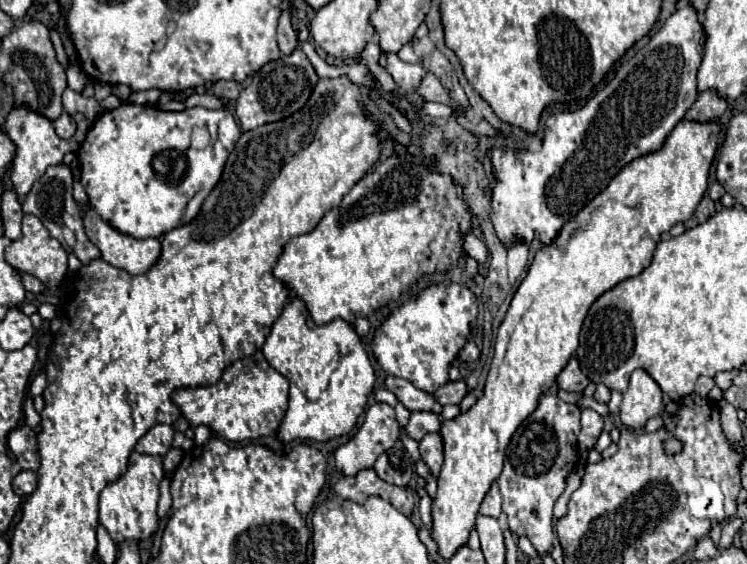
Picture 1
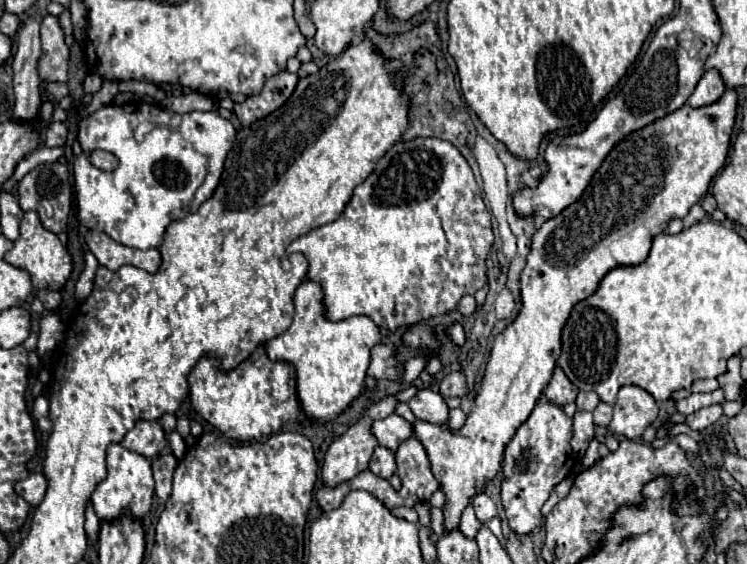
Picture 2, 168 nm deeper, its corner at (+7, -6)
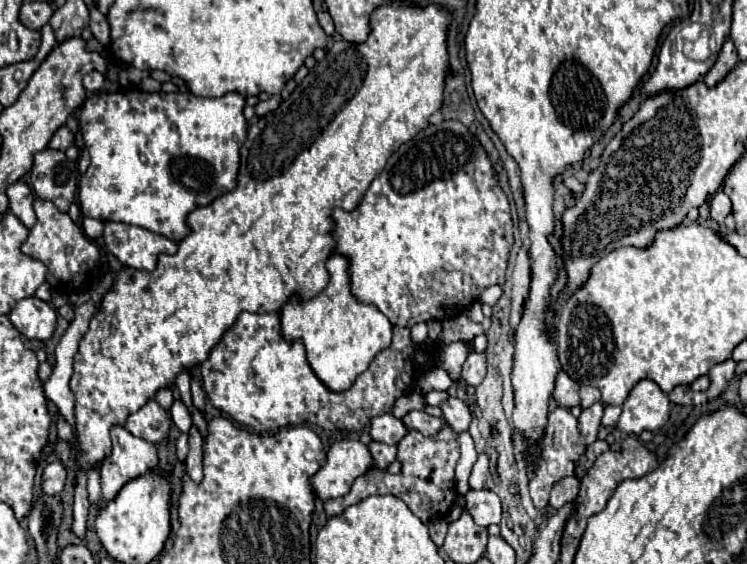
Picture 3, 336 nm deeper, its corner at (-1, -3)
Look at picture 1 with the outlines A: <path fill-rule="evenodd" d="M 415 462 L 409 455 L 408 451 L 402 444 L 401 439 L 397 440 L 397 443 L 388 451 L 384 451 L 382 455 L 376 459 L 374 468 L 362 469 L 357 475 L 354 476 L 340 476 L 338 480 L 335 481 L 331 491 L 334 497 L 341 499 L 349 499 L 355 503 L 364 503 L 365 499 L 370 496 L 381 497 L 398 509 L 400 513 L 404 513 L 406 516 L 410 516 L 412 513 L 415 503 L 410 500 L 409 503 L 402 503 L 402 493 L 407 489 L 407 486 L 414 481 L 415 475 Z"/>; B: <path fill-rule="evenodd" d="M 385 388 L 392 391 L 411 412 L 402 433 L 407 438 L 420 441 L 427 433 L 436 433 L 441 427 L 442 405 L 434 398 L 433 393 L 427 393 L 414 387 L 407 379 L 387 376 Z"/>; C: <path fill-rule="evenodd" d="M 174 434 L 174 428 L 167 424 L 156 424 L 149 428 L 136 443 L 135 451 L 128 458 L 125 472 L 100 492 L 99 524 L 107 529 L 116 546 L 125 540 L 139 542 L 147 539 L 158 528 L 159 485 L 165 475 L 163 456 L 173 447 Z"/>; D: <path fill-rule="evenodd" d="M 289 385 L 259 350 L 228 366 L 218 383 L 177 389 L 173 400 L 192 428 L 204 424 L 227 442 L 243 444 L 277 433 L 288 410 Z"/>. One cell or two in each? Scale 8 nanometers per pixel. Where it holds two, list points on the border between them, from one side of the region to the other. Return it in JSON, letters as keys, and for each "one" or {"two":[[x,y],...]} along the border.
{"A":{"two":[[374,468],[373,470],[381,478],[398,488],[404,489]]},"B":{"two":[[411,412],[431,410],[439,415]]},"C":{"two":[[135,451],[154,455],[160,454],[162,456]]},"D":"one"}

